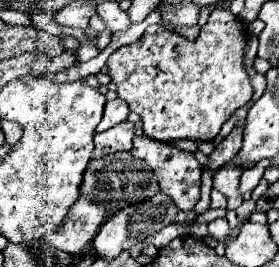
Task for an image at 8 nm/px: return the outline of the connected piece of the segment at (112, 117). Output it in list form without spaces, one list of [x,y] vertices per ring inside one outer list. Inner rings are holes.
[[[116,98],[116,100],[112,100],[112,102],[106,102],[104,116],[102,116],[102,120],[100,120],[100,124],[98,124],[96,132],[108,130],[108,128],[112,128],[114,124],[124,122],[124,120],[128,118],[128,114],[130,114],[130,110],[128,110],[128,104],[126,104],[124,100]]]

